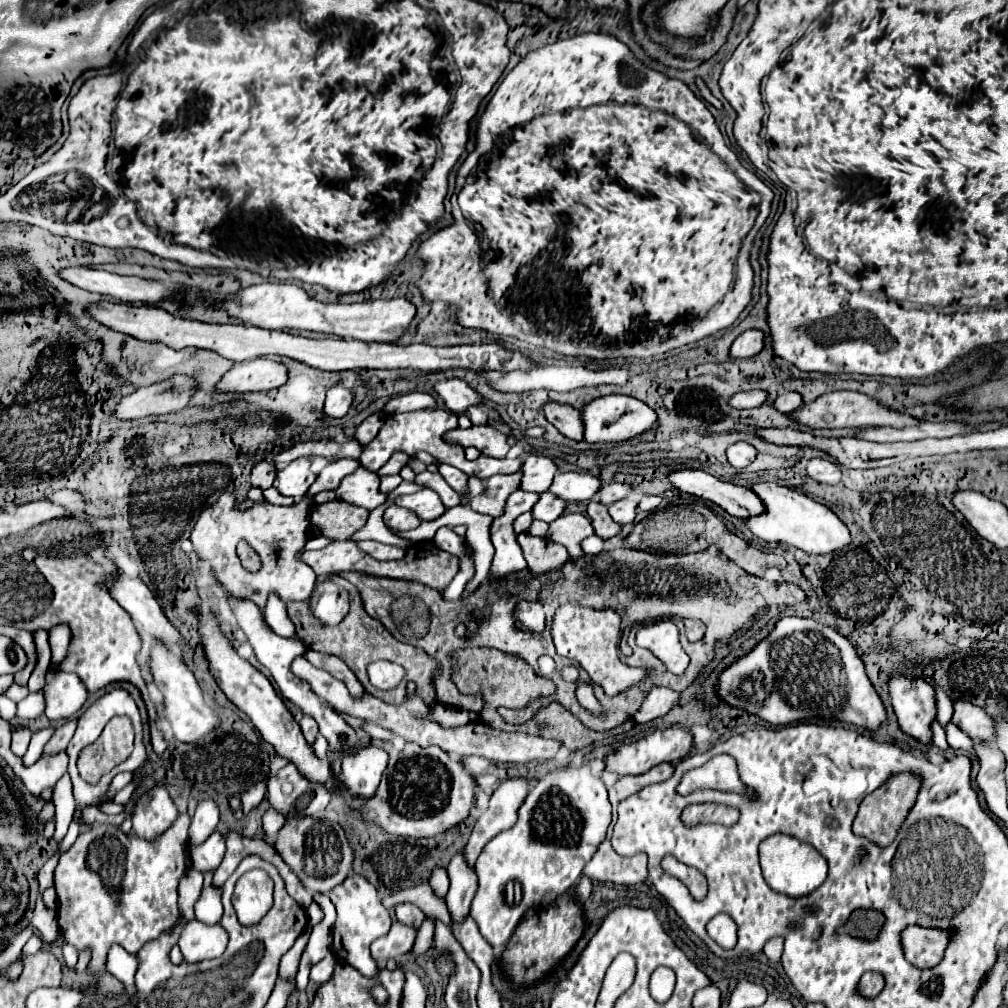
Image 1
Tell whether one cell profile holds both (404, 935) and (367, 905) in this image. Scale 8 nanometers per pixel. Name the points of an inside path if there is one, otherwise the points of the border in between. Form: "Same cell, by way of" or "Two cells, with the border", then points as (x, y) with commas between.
Two cells, with the border (379, 963), (372, 958), (370, 946), (374, 940), (385, 936), (394, 928), (393, 922)

